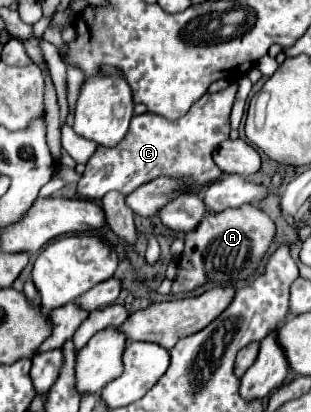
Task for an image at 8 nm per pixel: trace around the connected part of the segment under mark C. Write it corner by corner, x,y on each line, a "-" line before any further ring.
234,81
218,93
206,93
190,107
184,117
176,121
162,119
154,113
132,117
126,137
116,147
98,147
90,157
86,163
86,173
78,181
78,193
94,201
100,201
108,191
130,195
140,185
164,175
172,179
184,179
186,185
196,187
198,195
202,195
206,187
222,175
222,171
218,171
216,163
212,161
212,151
228,139
230,109
234,105
236,91
238,83

